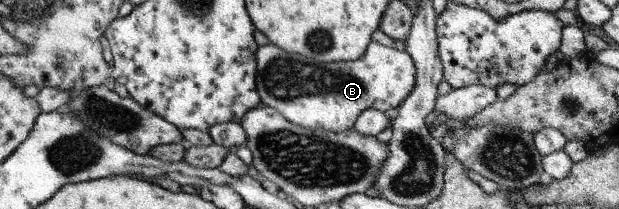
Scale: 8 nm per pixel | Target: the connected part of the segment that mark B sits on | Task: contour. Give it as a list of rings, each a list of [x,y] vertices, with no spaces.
[[[370,42],[364,55],[350,62],[320,63],[297,53],[288,53],[268,43],[257,46],[255,90],[263,105],[274,108],[286,121],[306,129],[321,129],[334,133],[353,128],[356,118],[368,108],[385,112],[397,108],[400,102],[411,92],[415,80],[415,67],[407,52]]]

